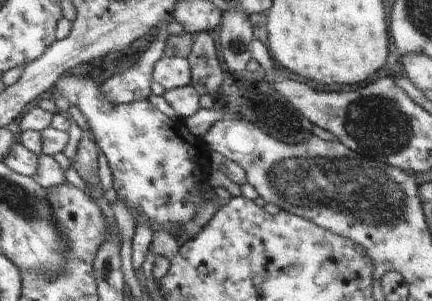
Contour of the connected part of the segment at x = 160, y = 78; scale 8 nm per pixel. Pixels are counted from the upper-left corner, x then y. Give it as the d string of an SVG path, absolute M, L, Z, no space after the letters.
M160 58L152 68L152 82L160 84L164 92L178 90L190 84L190 66L184 58Z

